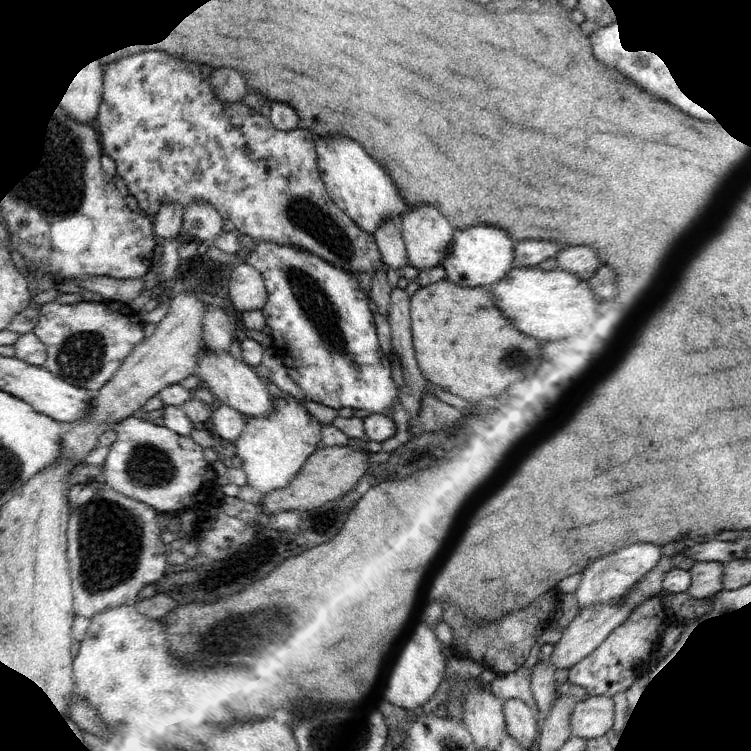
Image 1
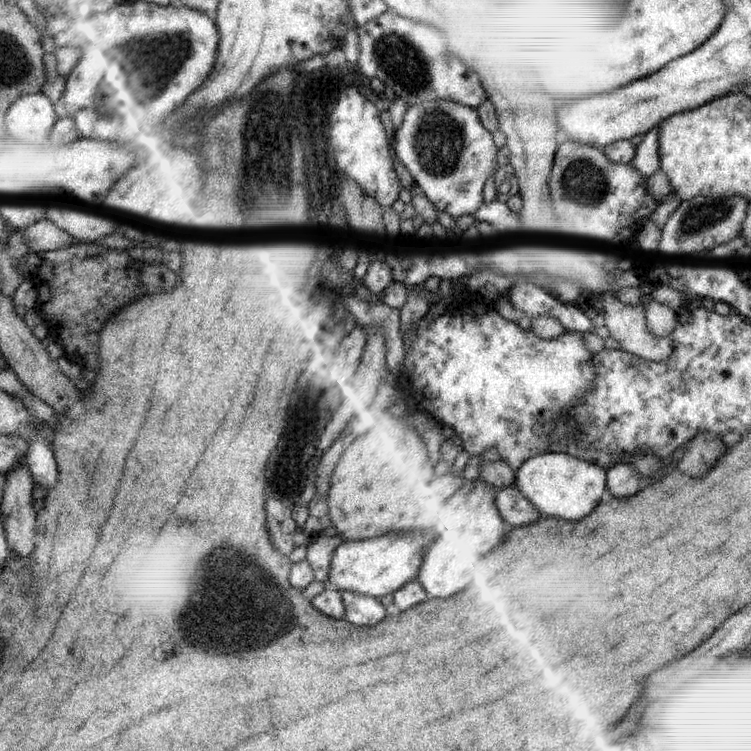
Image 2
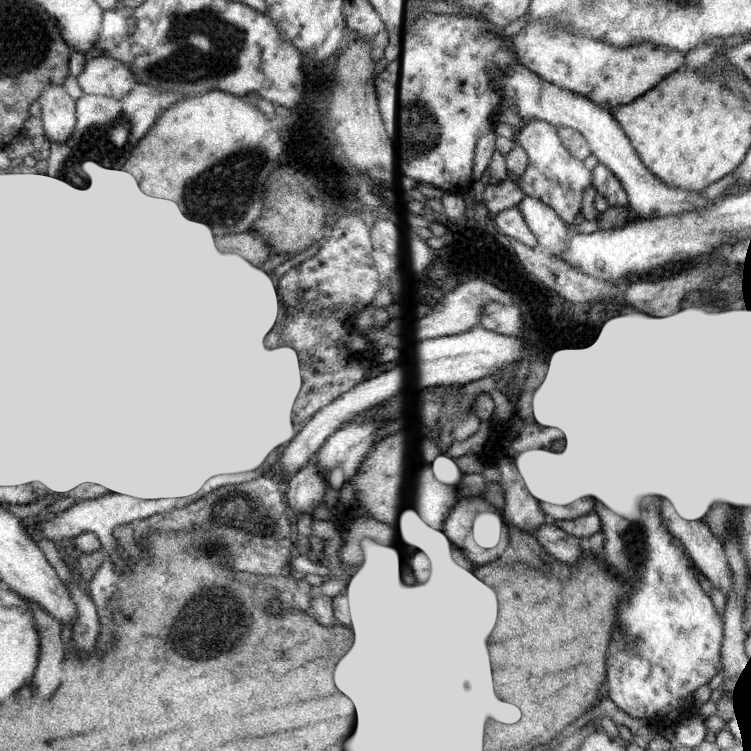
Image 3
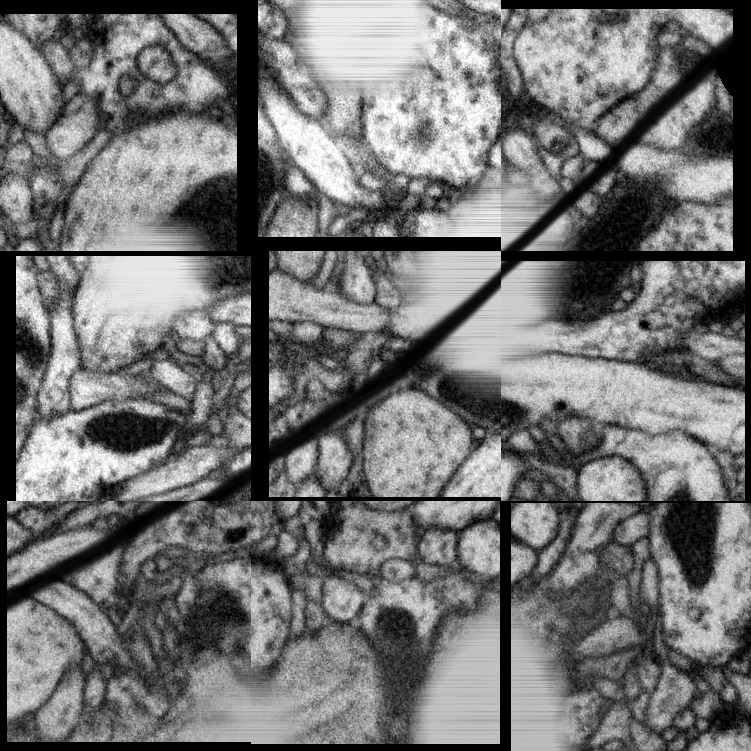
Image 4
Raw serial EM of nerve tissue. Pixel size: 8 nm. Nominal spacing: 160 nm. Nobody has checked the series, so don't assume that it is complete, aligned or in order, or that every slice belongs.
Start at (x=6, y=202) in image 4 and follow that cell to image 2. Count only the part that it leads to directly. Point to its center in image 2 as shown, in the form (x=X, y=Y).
(x=32, y=119)

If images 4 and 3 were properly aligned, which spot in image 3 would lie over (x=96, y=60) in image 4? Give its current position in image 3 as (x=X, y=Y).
(x=153, y=14)

